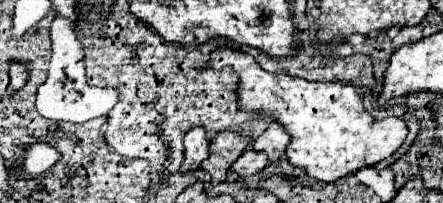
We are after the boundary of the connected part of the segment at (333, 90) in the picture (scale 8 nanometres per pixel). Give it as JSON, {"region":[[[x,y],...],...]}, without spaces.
{"region":[[[219,48],[211,52],[209,66],[215,70],[221,70],[225,66],[233,66],[233,70],[239,74],[239,106],[245,112],[253,114],[265,114],[273,116],[277,122],[285,126],[285,130],[291,134],[291,142],[287,144],[287,158],[293,166],[303,168],[311,178],[321,182],[337,182],[339,178],[345,178],[361,168],[373,166],[391,154],[397,152],[397,148],[403,144],[407,136],[407,124],[401,118],[385,118],[375,120],[365,108],[365,86],[353,86],[353,84],[335,84],[335,82],[309,82],[303,78],[293,78],[287,74],[271,74],[263,70],[257,60],[249,54],[231,50],[231,48]]]}

